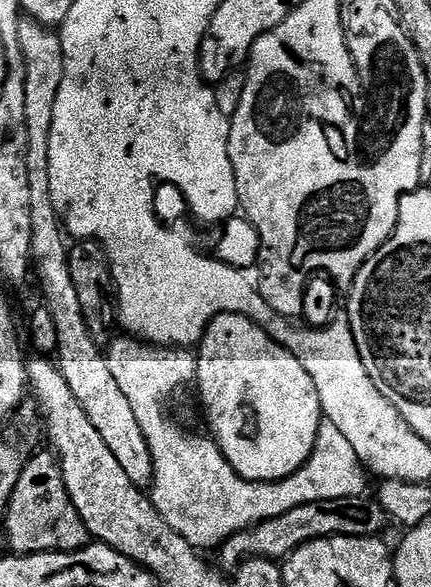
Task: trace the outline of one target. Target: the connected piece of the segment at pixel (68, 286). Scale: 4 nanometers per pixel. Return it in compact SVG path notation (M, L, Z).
M22 19L17 25L17 41L21 47L21 57L25 60L25 77L27 78L27 180L30 187L31 201L31 250L32 263L35 265L35 276L41 279L41 292L45 295L44 307L48 308L51 318L55 318L55 331L58 332L56 363L59 365L63 378L67 378L67 386L71 386L71 394L75 394L77 404L91 418L91 426L99 430L103 442L115 454L119 466L127 473L127 478L138 486L149 486L153 482L153 459L147 446L147 438L143 434L141 424L135 422L135 410L131 410L131 402L127 402L127 394L119 390L119 382L111 374L106 353L92 341L88 333L87 322L84 321L82 307L79 304L75 285L71 280L71 271L68 270L69 251L66 233L63 231L63 221L57 215L50 190L50 138L51 118L55 118L55 98L59 94L59 82L63 82L63 50L61 37L52 27L40 24L38 20Z

